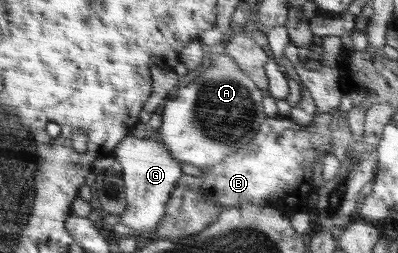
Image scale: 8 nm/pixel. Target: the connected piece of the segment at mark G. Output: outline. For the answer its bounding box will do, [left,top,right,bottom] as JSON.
[113,129,182,233]

